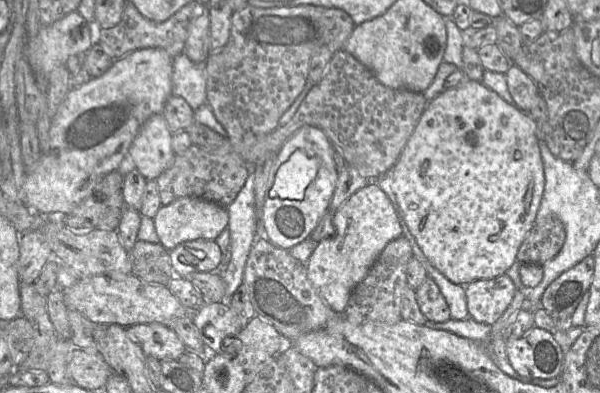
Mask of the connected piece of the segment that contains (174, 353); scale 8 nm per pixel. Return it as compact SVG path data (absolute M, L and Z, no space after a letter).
M134 324L125 328L127 335L140 345L145 357L154 357L158 361L177 360L185 352L182 340L163 324Z

